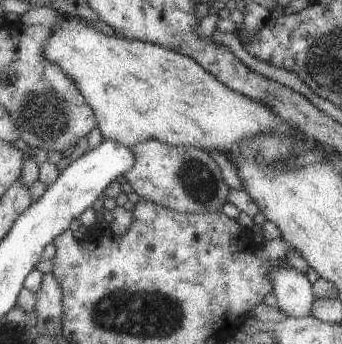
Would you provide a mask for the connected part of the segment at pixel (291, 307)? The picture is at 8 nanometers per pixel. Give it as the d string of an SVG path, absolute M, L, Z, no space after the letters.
M281 265L269 271L268 279L278 302L277 307L282 312L289 317L304 317L310 314L316 298L305 273L295 267Z

